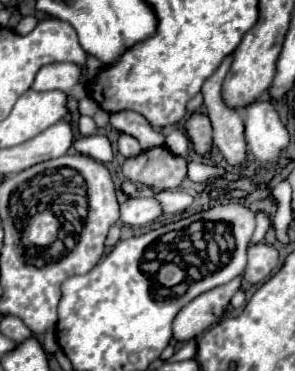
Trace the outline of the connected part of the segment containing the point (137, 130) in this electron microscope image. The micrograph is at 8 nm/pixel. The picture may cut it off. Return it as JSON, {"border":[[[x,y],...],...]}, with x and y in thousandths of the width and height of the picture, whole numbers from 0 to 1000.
{"border":[[[458,299],[376,305],[376,337],[397,353],[417,353],[417,358],[437,358],[437,364],[458,369],[478,385],[478,396],[525,396],[525,385],[553,385],[559,380],[553,358],[525,353],[498,332],[498,321],[485,321],[485,310],[458,305]]]}

